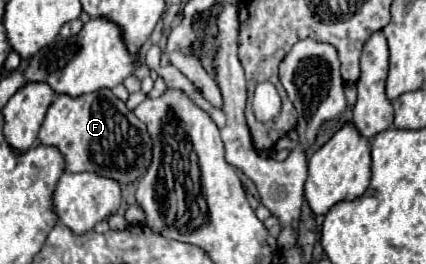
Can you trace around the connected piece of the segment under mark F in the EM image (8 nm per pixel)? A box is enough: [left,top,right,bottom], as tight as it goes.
[39,89,153,185]

